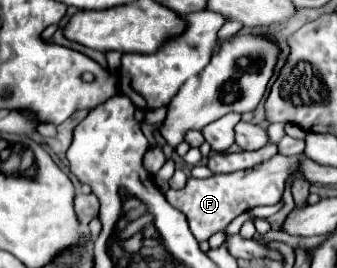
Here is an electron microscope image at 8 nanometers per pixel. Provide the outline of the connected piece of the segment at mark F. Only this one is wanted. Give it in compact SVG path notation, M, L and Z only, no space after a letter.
M276 154L268 162L262 162L260 166L248 168L248 170L238 170L230 174L214 174L206 180L196 180L188 178L188 184L182 190L168 190L166 198L168 202L178 208L190 224L190 230L198 242L208 240L212 234L224 230L238 214L252 210L256 206L266 206L266 204L276 204L282 194L288 178L300 174L300 162L306 158L306 154L296 154L296 156L282 156Z

